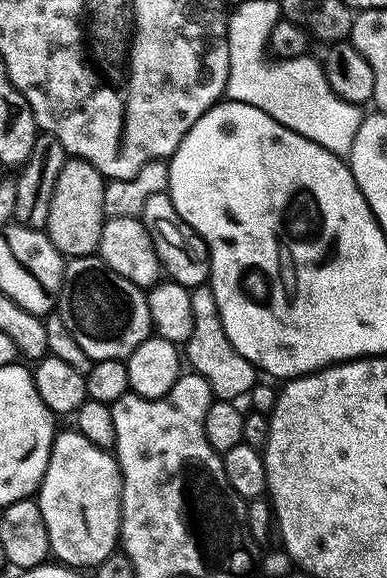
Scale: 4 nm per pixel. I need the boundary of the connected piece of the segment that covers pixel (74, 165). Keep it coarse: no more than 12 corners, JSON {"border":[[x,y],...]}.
{"border":[[80,156],[57,174],[49,242],[98,245],[107,180]]}

